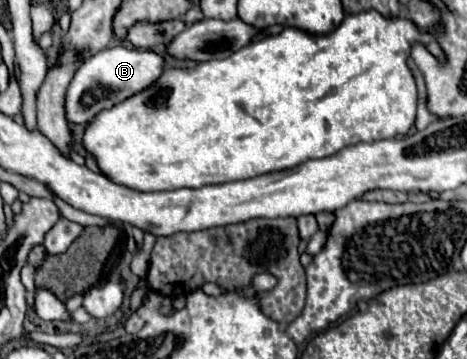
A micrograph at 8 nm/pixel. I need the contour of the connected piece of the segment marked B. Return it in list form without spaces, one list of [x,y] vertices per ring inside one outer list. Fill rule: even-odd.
[[[113,46],[113,48],[105,48],[101,52],[97,52],[95,56],[91,56],[89,60],[85,60],[67,92],[65,92],[65,118],[71,124],[87,124],[91,118],[95,118],[101,110],[111,108],[117,102],[123,102],[125,98],[133,96],[135,92],[145,90],[149,84],[153,84],[163,72],[163,56],[155,54],[155,52],[137,52],[137,50],[129,50],[125,46]],[[97,86],[103,86],[103,94],[97,94]],[[85,92],[95,92],[95,102],[91,106],[81,106],[81,96]]]

